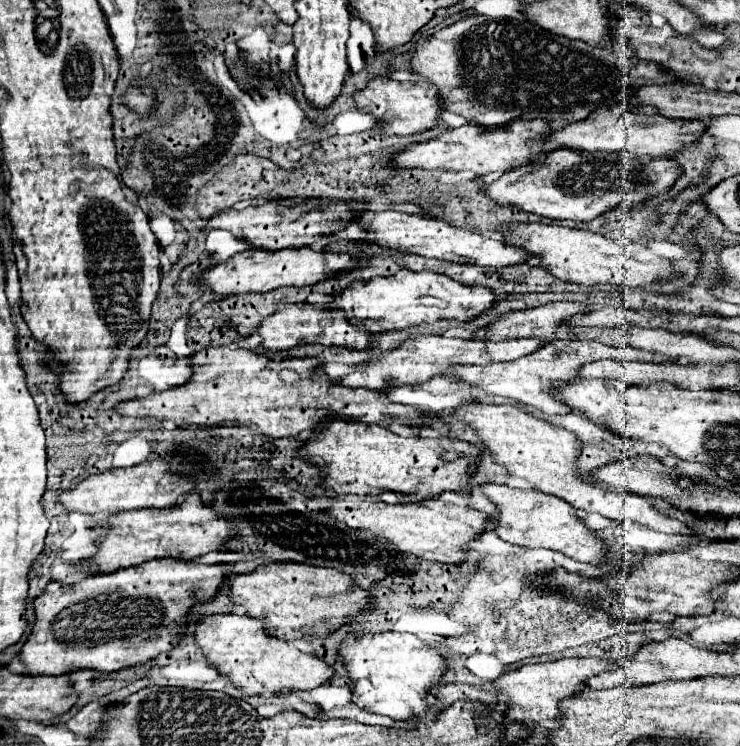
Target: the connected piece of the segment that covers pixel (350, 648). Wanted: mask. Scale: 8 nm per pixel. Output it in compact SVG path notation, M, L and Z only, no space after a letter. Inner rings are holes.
M352 632L340 644L338 658L354 684L352 702L368 712L386 714L394 720L422 716L426 712L422 694L436 686L446 670L446 664L436 650L428 648L426 642L418 640L414 634L404 632L378 632L364 636Z

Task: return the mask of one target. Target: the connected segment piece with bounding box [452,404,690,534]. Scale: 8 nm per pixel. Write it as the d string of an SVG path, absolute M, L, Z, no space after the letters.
M462 404L454 408L452 416L476 432L476 436L482 440L484 448L490 452L496 464L504 466L510 476L530 482L538 492L558 496L566 500L568 504L572 504L574 508L582 508L586 512L598 512L610 520L640 522L648 528L654 528L666 534L678 534L678 532L688 534L690 532L682 522L658 514L656 508L646 498L638 498L636 494L630 494L630 492L602 490L602 486L586 482L574 468L574 458L578 456L580 442L570 432L562 428L554 428L552 424L544 420L538 420L518 406Z

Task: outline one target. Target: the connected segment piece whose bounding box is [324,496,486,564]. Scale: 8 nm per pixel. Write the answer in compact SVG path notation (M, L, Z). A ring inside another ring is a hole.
M336 496L334 506L324 512L350 528L366 530L370 534L386 538L404 554L414 554L416 558L444 564L464 562L464 546L484 530L486 522L486 514L468 506L442 502L440 498L422 500L416 504L386 504L374 502L370 500L370 496Z

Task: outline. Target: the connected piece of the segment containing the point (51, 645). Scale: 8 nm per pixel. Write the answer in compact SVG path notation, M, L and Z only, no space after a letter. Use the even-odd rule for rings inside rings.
M160 558L148 560L138 566L120 568L110 574L88 576L88 580L72 586L62 586L56 592L44 592L34 600L36 622L18 658L24 664L26 674L30 676L62 676L82 668L90 668L96 672L114 672L152 660L176 646L178 634L182 634L188 624L188 608L198 602L210 600L226 574L228 572L224 572L220 566Z

